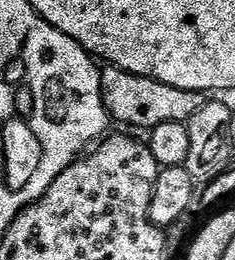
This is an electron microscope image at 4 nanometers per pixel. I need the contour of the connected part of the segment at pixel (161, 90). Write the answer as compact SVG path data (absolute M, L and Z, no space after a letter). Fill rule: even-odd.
M107 66L101 72L101 98L107 107L107 115L119 124L128 124L131 128L150 130L165 122L186 124L205 106L209 96L205 92L177 90L177 86L165 86L165 82L150 80L137 74L129 74L114 66Z

